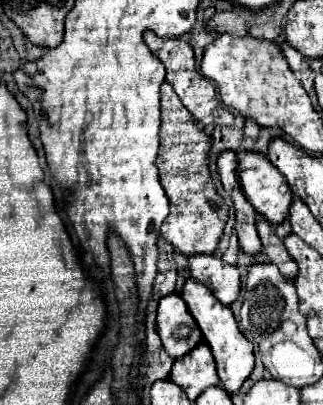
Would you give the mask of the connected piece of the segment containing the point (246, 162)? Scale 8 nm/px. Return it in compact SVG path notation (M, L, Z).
M242 151L236 155L238 159L238 179L242 185L242 191L246 195L246 199L254 205L254 209L258 213L262 213L272 225L278 225L284 221L284 217L288 215L288 207L292 203L292 189L286 181L286 177L282 177L282 173L270 163L270 159L262 153L256 151Z

